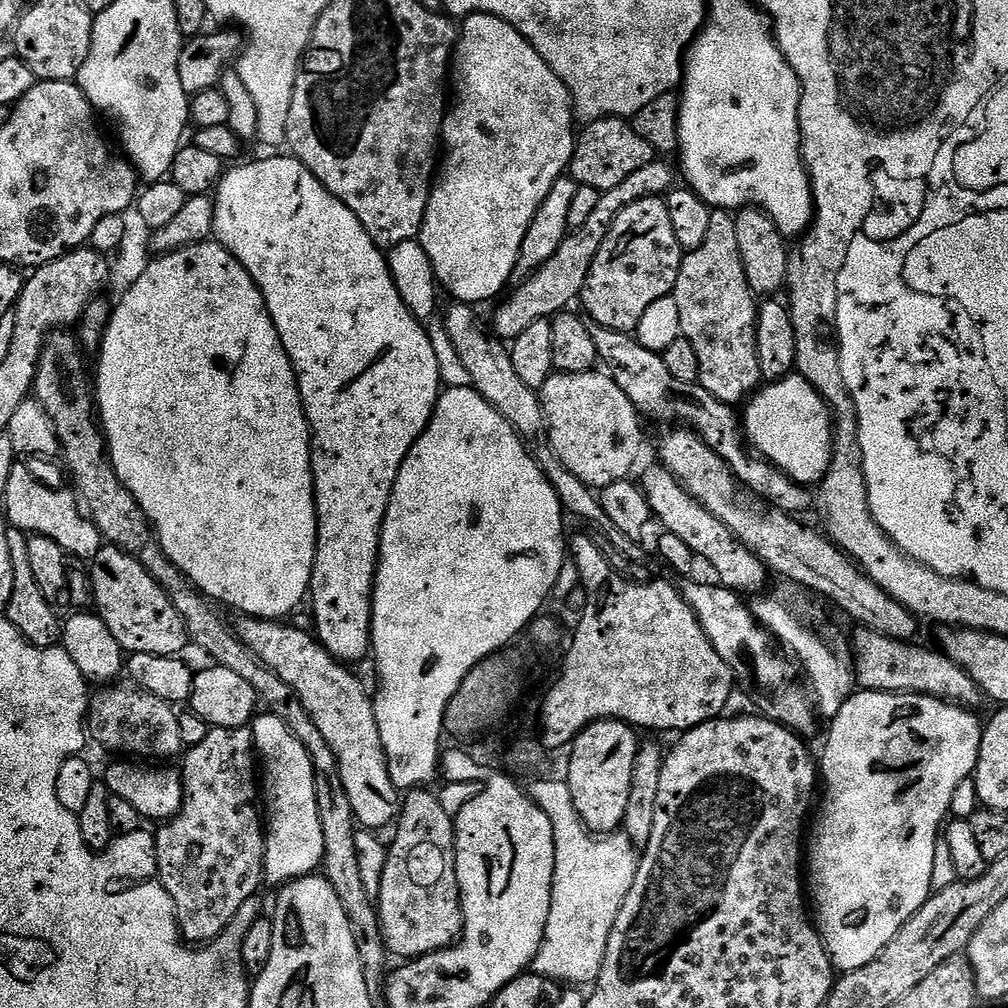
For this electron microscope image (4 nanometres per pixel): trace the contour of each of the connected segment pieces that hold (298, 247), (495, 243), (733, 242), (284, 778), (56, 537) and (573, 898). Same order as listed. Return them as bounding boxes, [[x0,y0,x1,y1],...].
[[214,154,442,662],[418,12,577,306],[674,211,761,406],[250,714,324,886],[2,462,106,562],[530,779,638,986]]

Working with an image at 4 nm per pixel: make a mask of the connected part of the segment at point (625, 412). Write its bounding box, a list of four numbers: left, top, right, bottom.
[538,370,644,490]

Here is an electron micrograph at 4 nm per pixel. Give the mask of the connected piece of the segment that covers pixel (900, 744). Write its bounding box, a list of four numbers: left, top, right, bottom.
[806,691,982,973]

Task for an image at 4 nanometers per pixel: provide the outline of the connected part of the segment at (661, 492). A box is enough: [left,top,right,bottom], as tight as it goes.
[642,466,770,594]

